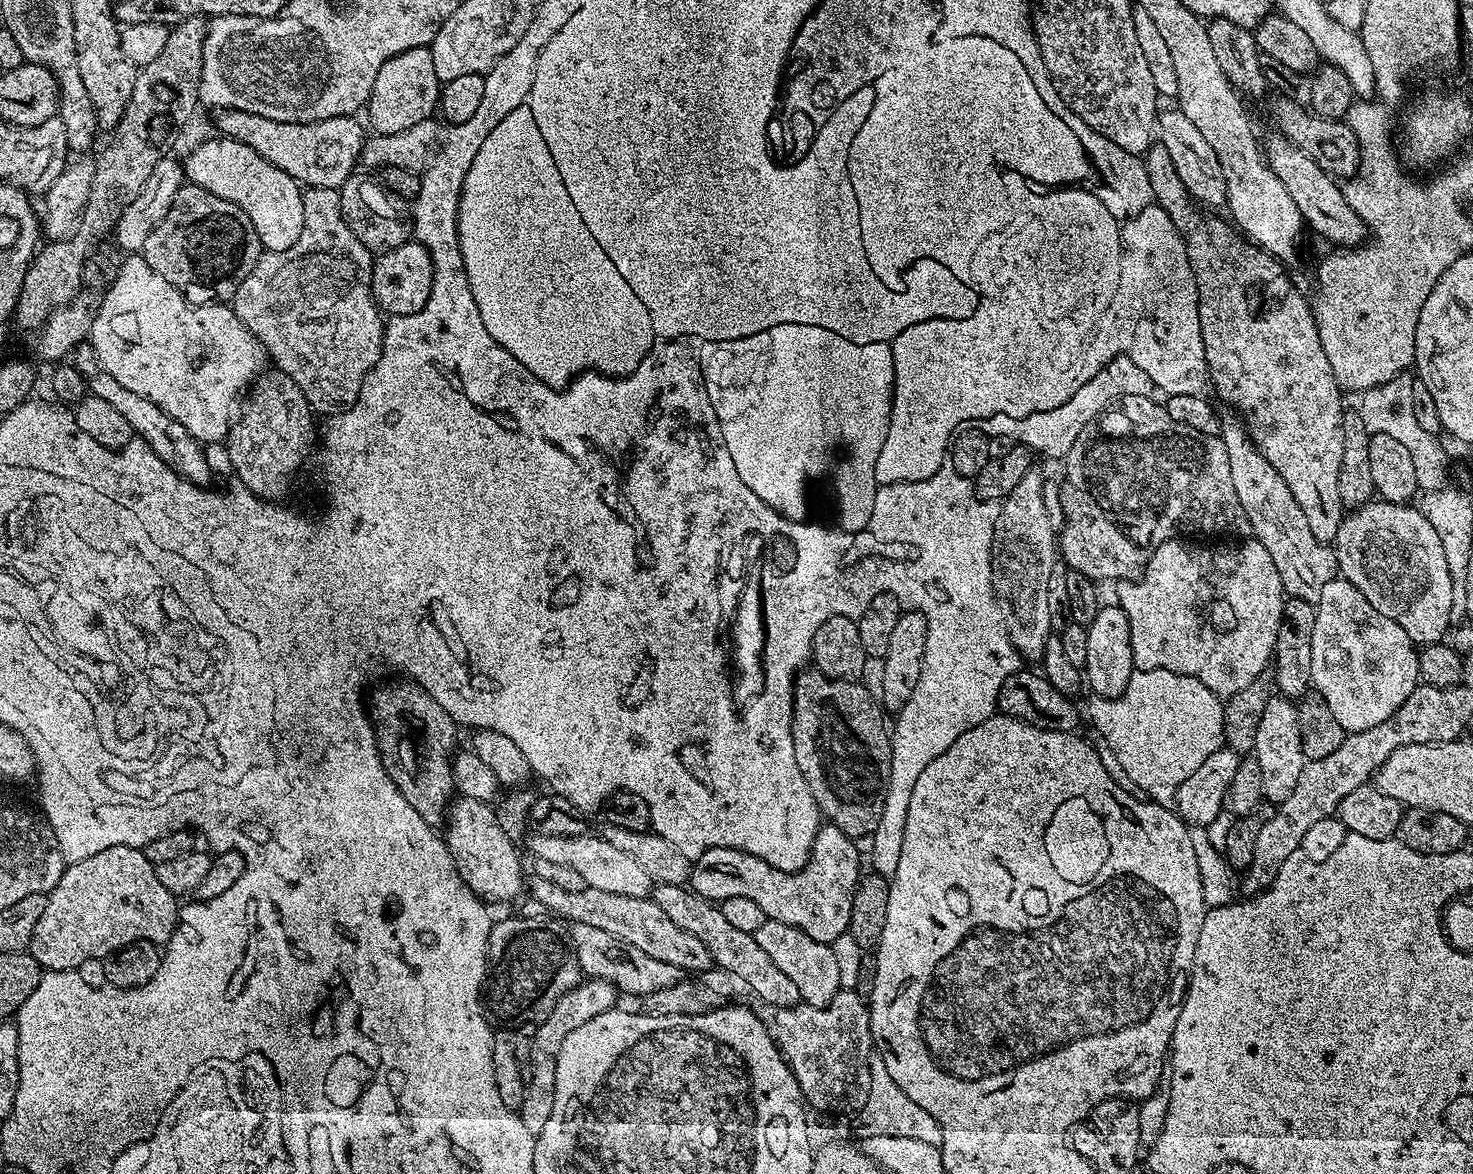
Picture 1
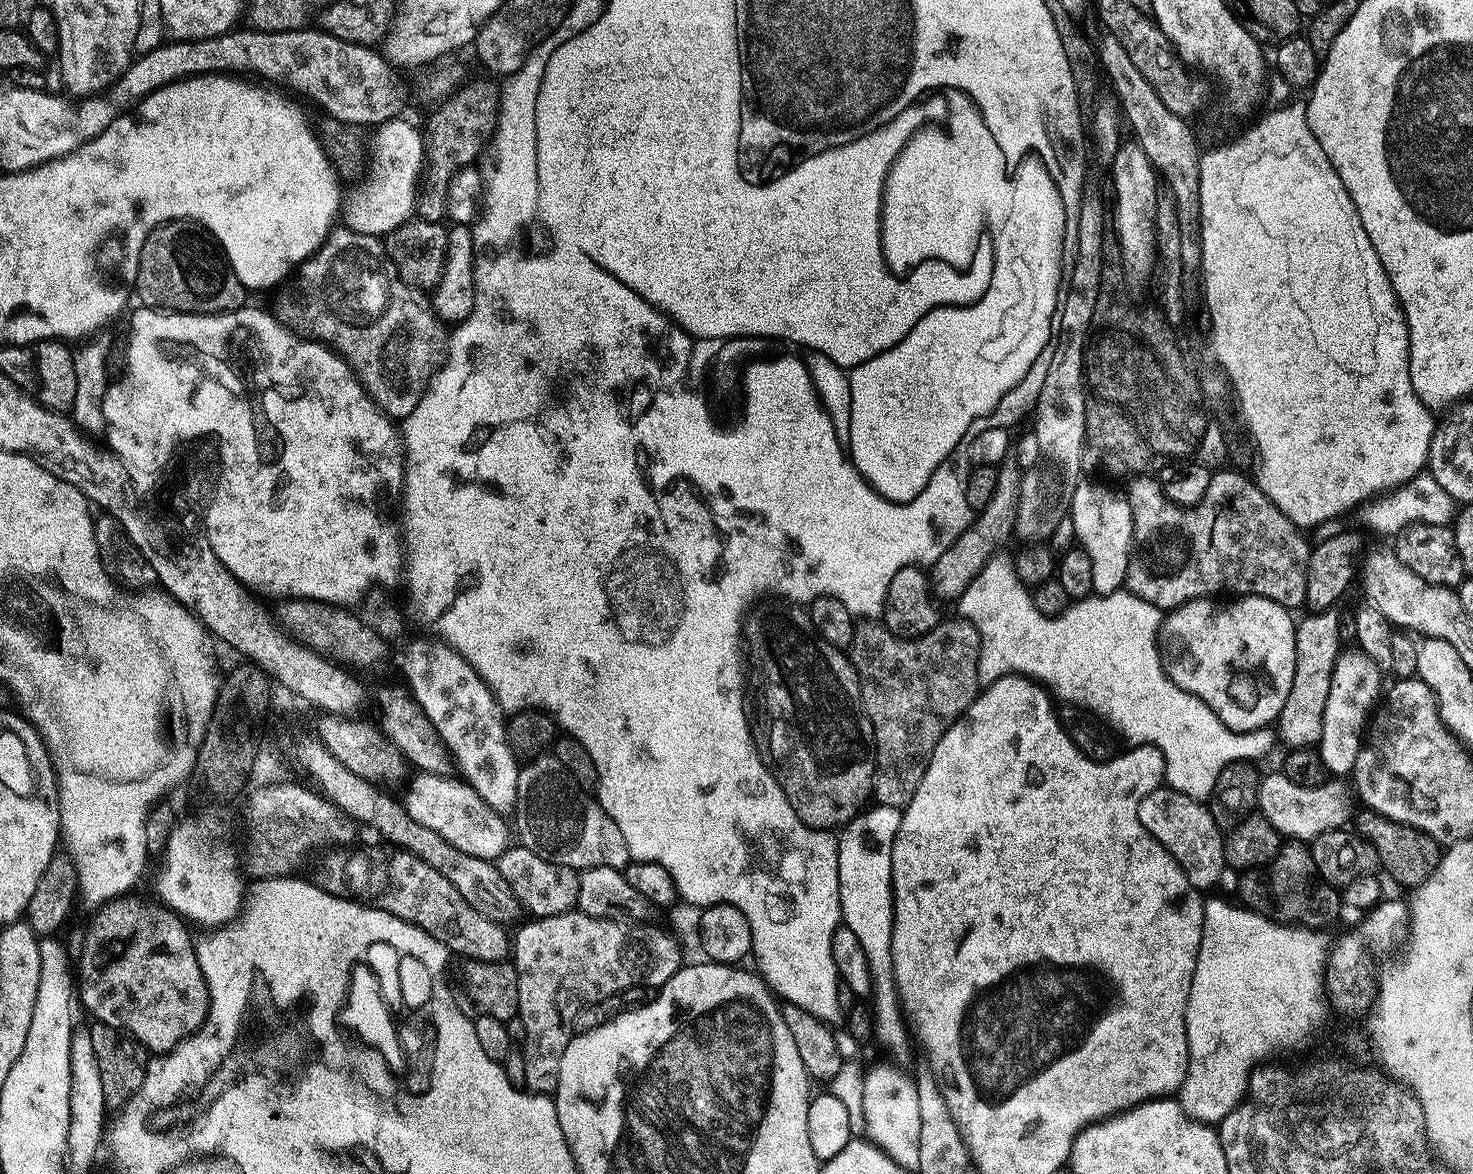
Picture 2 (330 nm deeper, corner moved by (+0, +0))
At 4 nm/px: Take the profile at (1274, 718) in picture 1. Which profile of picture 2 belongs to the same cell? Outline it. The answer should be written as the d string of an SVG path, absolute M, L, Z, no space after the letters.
M1336 610L1308 614L1296 626L1296 665L1294 666L1294 682L1290 686L1290 694L1286 698L1286 706L1282 706L1278 721L1278 736L1288 743L1289 749L1311 748L1319 741L1323 730L1323 711L1329 697L1331 676L1334 674L1336 660L1342 653L1340 646L1340 616Z

